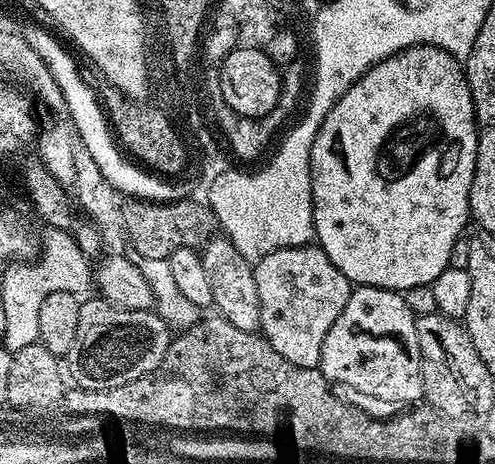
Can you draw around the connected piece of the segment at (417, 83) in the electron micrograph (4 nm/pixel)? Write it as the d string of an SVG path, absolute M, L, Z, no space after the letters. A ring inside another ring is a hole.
M420 45L418 47L407 47L404 51L399 51L396 55L391 55L388 59L383 59L380 63L374 63L373 66L340 97L333 105L333 109L329 109L329 113L325 117L323 124L320 125L319 132L311 146L311 218L315 221L315 239L317 240L318 246L322 247L325 254L329 257L329 261L333 261L333 265L337 265L337 269L341 269L341 273L345 273L345 277L351 280L352 284L365 287L384 287L386 291L402 293L413 289L417 285L430 285L434 279L441 277L443 270L450 264L453 245L464 234L463 226L469 223L469 212L471 210L471 206L469 205L469 189L473 181L473 173L475 172L478 140L479 128L475 126L475 106L473 105L473 97L471 96L471 90L467 84L464 64L460 62L460 60L453 58L449 52L440 47Z

